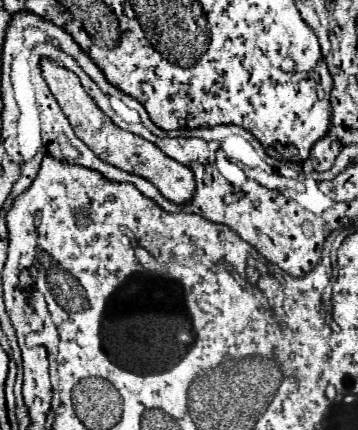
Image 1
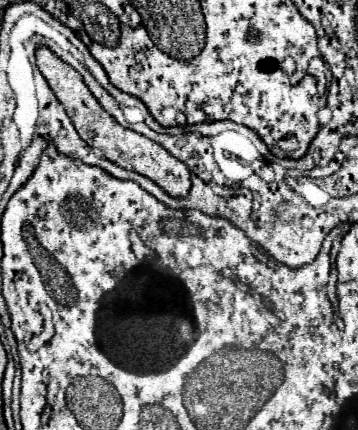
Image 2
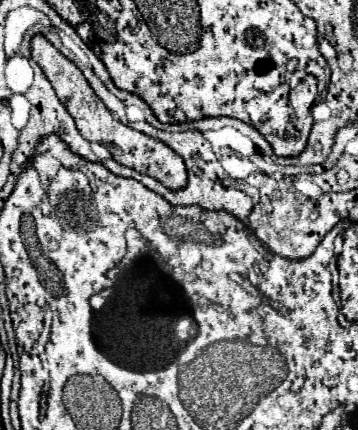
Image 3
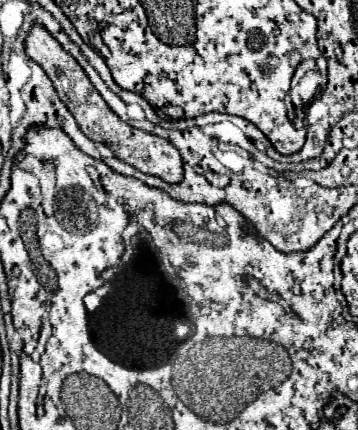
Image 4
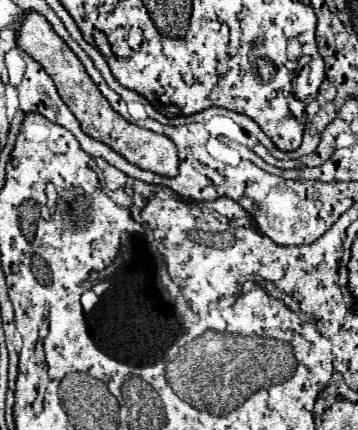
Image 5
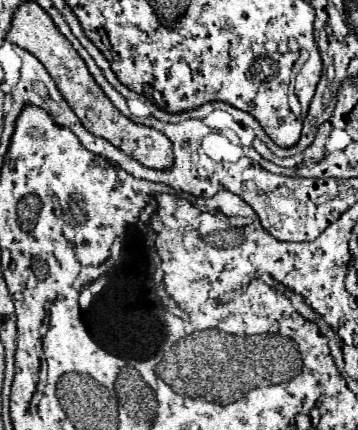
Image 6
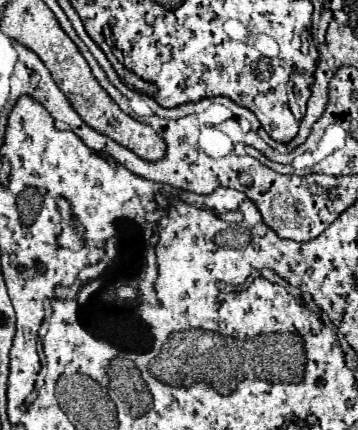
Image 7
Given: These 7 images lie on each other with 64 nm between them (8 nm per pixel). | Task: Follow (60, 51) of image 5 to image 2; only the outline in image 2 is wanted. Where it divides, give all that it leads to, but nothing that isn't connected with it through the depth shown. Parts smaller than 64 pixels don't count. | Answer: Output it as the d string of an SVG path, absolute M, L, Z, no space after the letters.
M38 48L36 50L36 64L42 72L42 76L48 80L52 92L56 94L56 98L60 100L60 104L64 106L64 110L68 112L68 116L72 118L80 138L94 146L104 150L106 158L112 160L114 164L126 168L126 170L134 170L138 174L148 176L150 180L154 180L160 188L164 188L170 196L186 196L192 182L190 182L190 170L186 168L184 162L180 162L178 158L174 158L166 148L162 148L158 142L152 142L150 138L120 126L102 106L100 102L92 96L92 92L88 90L88 86L84 84L82 76L68 66L62 58L58 58L50 48Z

